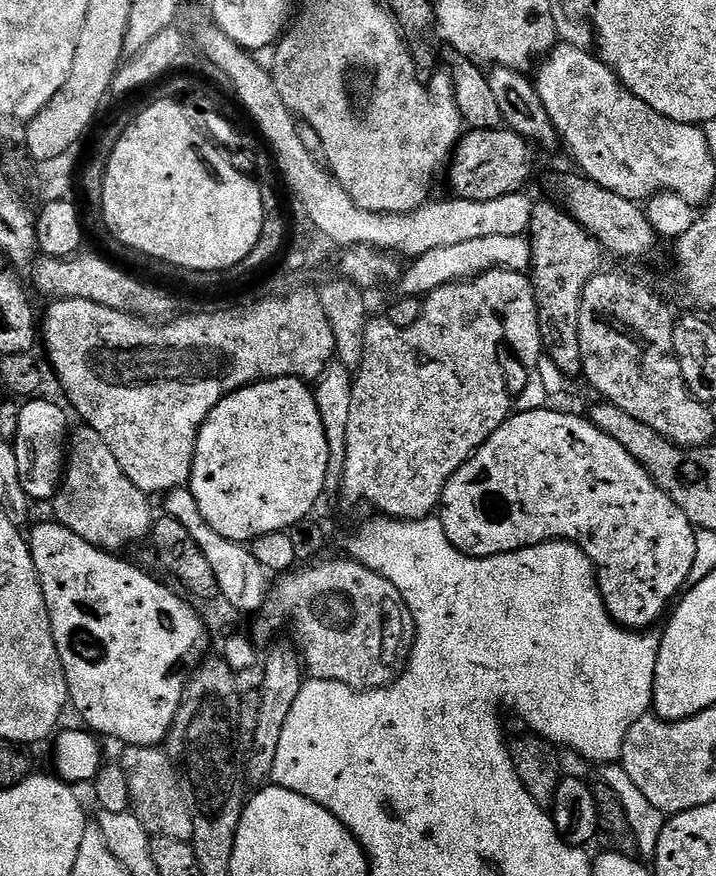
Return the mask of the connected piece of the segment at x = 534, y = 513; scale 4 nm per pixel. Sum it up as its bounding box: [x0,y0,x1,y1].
[438,419,693,630]

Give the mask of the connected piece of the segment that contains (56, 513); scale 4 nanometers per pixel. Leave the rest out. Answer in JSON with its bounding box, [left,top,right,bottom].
[50,440,152,554]

